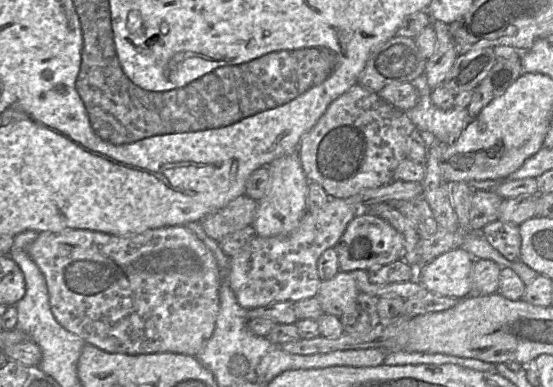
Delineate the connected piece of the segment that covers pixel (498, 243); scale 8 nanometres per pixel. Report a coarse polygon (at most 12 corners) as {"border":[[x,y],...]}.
{"border":[[498,219],[481,234],[507,260],[520,260],[519,226]]}

